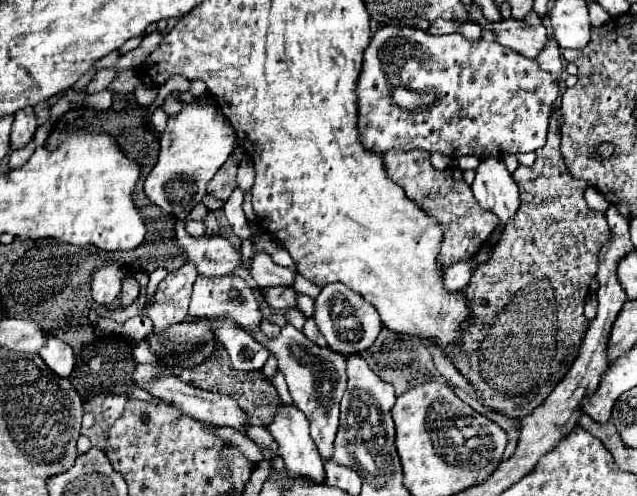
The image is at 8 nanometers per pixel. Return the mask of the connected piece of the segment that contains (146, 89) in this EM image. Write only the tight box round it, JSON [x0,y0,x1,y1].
[135,85,157,105]

